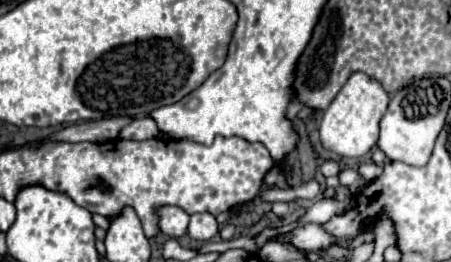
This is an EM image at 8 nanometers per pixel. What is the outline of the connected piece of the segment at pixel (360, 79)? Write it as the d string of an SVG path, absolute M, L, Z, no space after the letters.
M354 72L348 78L348 82L340 88L332 104L326 108L326 112L322 114L322 122L318 128L322 146L330 152L336 152L338 156L348 156L348 158L364 156L378 142L378 122L384 116L388 102L390 96L386 94L380 82L376 82L364 72Z

